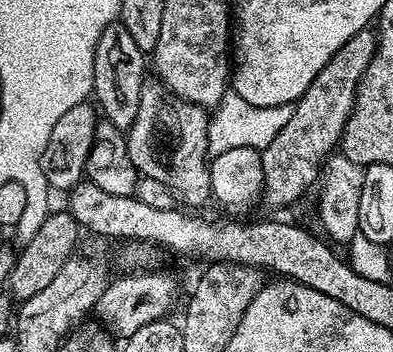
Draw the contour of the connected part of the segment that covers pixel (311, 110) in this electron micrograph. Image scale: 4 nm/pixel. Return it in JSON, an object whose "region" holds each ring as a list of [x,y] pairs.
{"region":[[[370,26],[362,27],[333,57],[329,65],[313,77],[313,85],[293,105],[293,117],[286,125],[281,125],[281,133],[273,137],[268,147],[262,148],[263,156],[263,194],[262,202],[271,207],[287,207],[295,203],[311,186],[316,186],[321,168],[328,156],[338,148],[344,131],[348,130],[355,110],[355,94],[359,82],[373,61],[376,32]]]}

